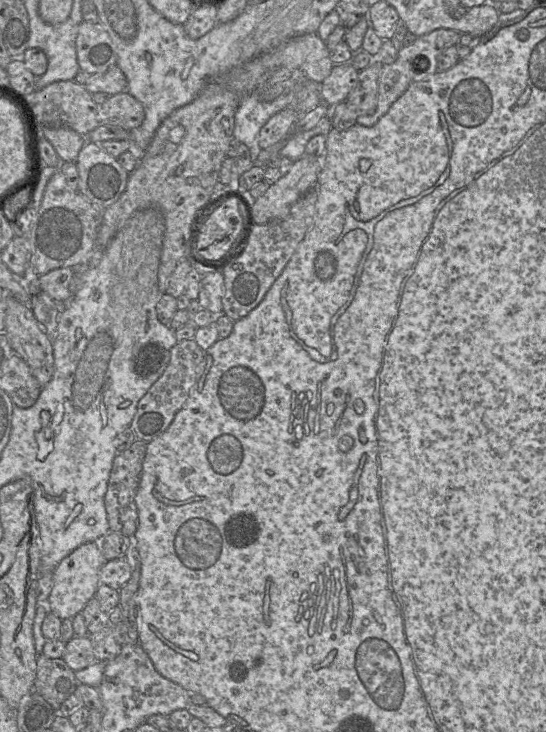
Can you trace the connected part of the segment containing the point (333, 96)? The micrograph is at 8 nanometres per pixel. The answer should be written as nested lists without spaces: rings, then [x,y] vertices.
[[[351,62],[334,65],[330,75],[320,84],[322,104],[331,107],[346,101],[357,83],[358,74]]]

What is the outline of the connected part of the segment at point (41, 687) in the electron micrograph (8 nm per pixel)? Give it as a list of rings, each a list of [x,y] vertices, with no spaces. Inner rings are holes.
[[[43,654],[37,658],[37,673],[33,691],[40,694],[53,708],[59,709],[61,704],[75,692],[78,681],[73,671],[63,658],[49,658]]]

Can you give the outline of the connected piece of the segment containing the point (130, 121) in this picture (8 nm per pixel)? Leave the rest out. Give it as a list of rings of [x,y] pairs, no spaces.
[[[126,90],[109,95],[104,103],[98,106],[99,124],[113,125],[131,131],[138,128],[144,119],[144,109]]]

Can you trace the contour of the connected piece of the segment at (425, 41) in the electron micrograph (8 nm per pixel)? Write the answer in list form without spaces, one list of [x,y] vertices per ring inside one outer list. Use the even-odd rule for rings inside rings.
[[[436,29],[429,34],[417,37],[415,42],[407,47],[400,47],[395,62],[383,65],[379,77],[377,107],[373,114],[362,115],[357,123],[366,127],[375,125],[390,109],[391,105],[404,94],[411,83],[426,79],[438,71],[437,58],[447,48],[460,44],[461,33],[452,29]]]

